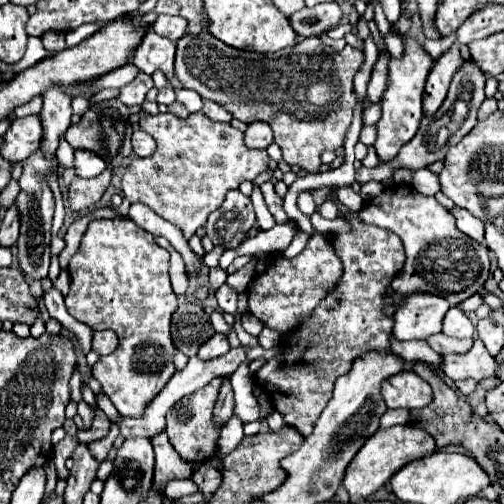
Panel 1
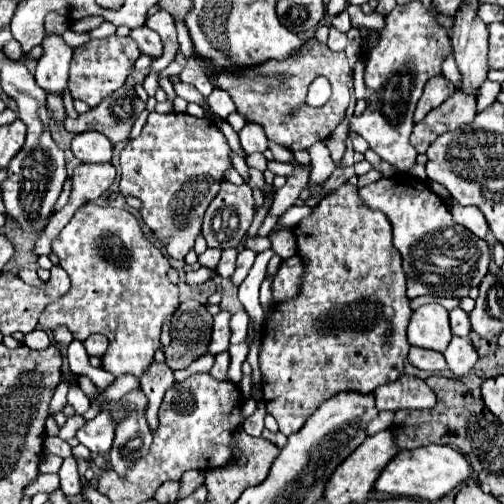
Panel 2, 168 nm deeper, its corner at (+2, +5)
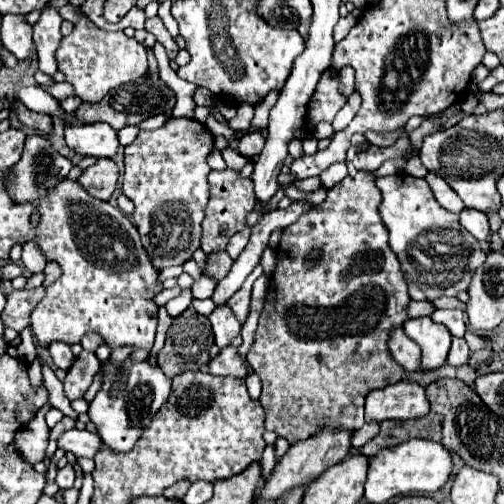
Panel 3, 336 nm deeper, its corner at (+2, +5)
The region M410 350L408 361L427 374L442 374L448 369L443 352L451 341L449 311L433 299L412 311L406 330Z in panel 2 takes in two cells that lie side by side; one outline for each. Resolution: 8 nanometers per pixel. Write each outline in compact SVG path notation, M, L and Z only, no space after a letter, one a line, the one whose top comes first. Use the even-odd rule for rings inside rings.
M433 299L412 311L406 334L409 345L444 352L454 336L449 311Z
M410 345L408 361L427 374L442 374L448 369L443 352Z

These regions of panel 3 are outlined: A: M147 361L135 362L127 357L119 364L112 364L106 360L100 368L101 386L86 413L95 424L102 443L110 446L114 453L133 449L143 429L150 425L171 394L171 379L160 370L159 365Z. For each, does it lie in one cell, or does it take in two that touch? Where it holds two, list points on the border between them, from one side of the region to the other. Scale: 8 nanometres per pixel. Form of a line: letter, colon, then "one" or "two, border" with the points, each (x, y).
A: one

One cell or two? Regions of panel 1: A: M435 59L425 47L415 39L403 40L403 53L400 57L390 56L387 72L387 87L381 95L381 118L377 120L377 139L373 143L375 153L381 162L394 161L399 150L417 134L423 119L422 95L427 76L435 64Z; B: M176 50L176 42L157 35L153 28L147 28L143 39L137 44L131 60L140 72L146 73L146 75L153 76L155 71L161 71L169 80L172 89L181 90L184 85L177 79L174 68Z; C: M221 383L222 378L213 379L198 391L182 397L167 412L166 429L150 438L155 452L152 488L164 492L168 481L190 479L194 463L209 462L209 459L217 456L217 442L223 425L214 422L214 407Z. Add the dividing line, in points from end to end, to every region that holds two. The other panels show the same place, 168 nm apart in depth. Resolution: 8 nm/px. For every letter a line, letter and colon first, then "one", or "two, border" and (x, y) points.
A: one
B: one
C: two, border (164, 432), (172, 448), (184, 460), (192, 464)

